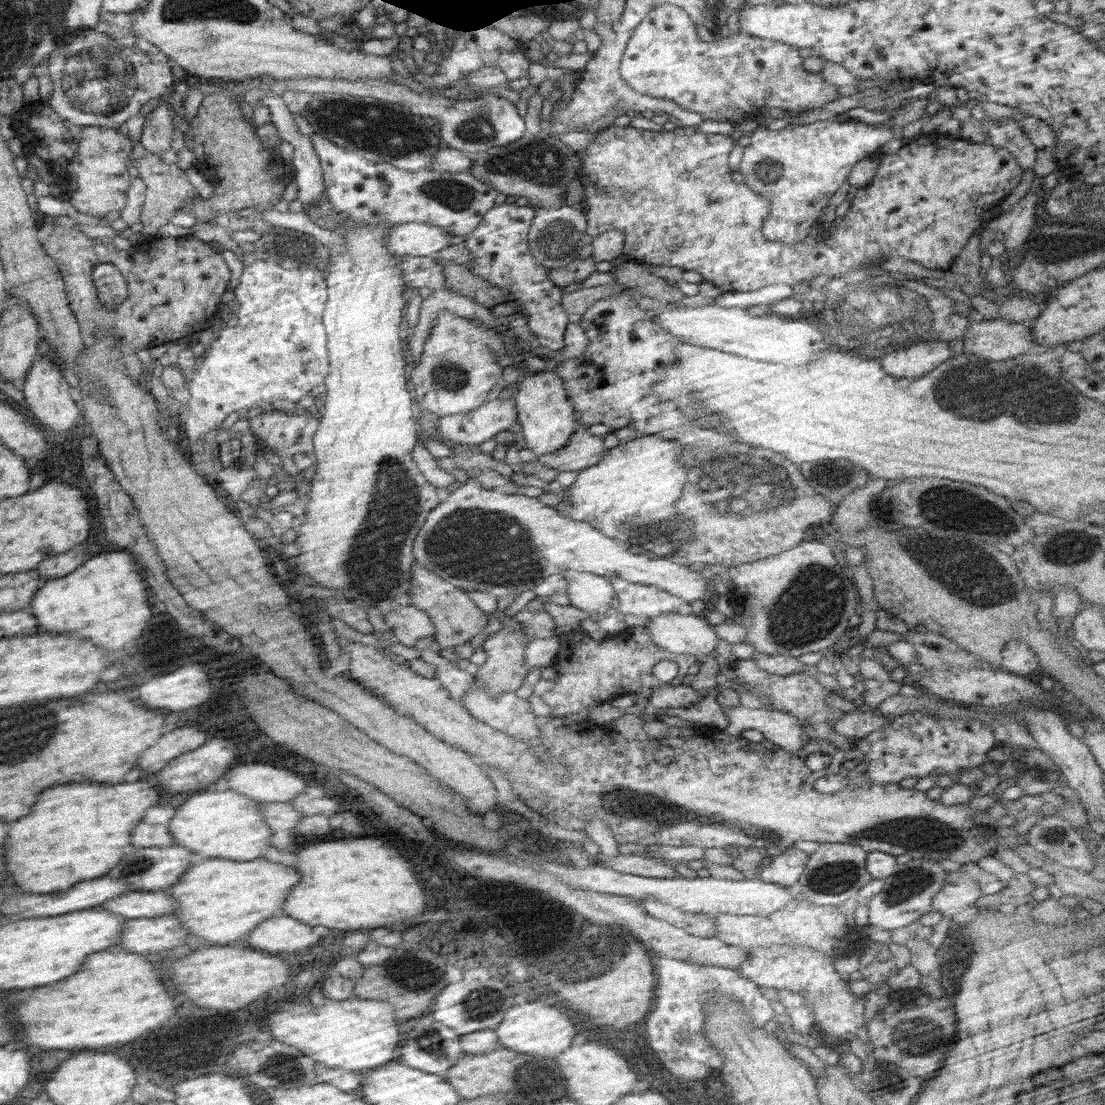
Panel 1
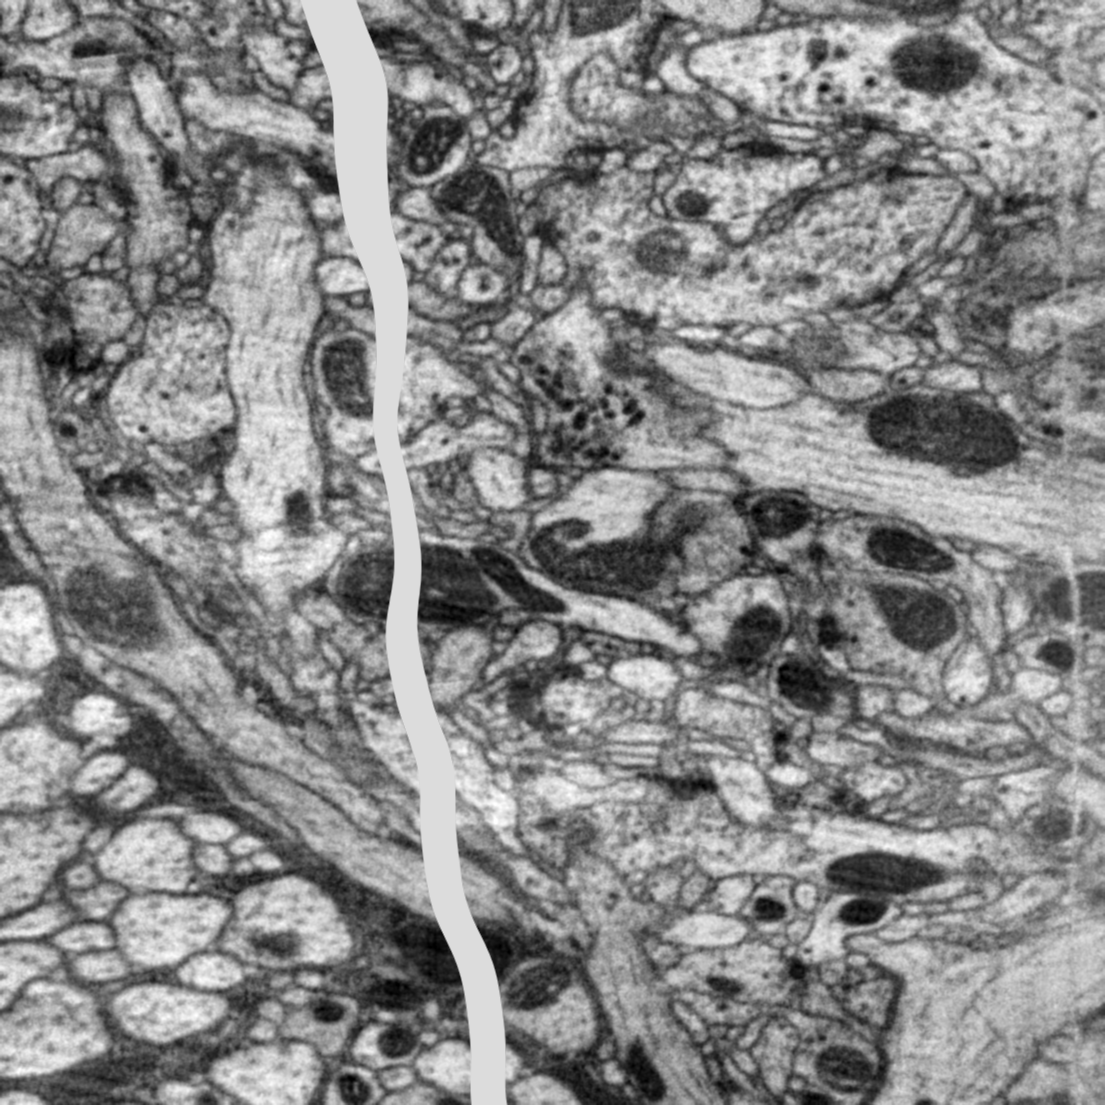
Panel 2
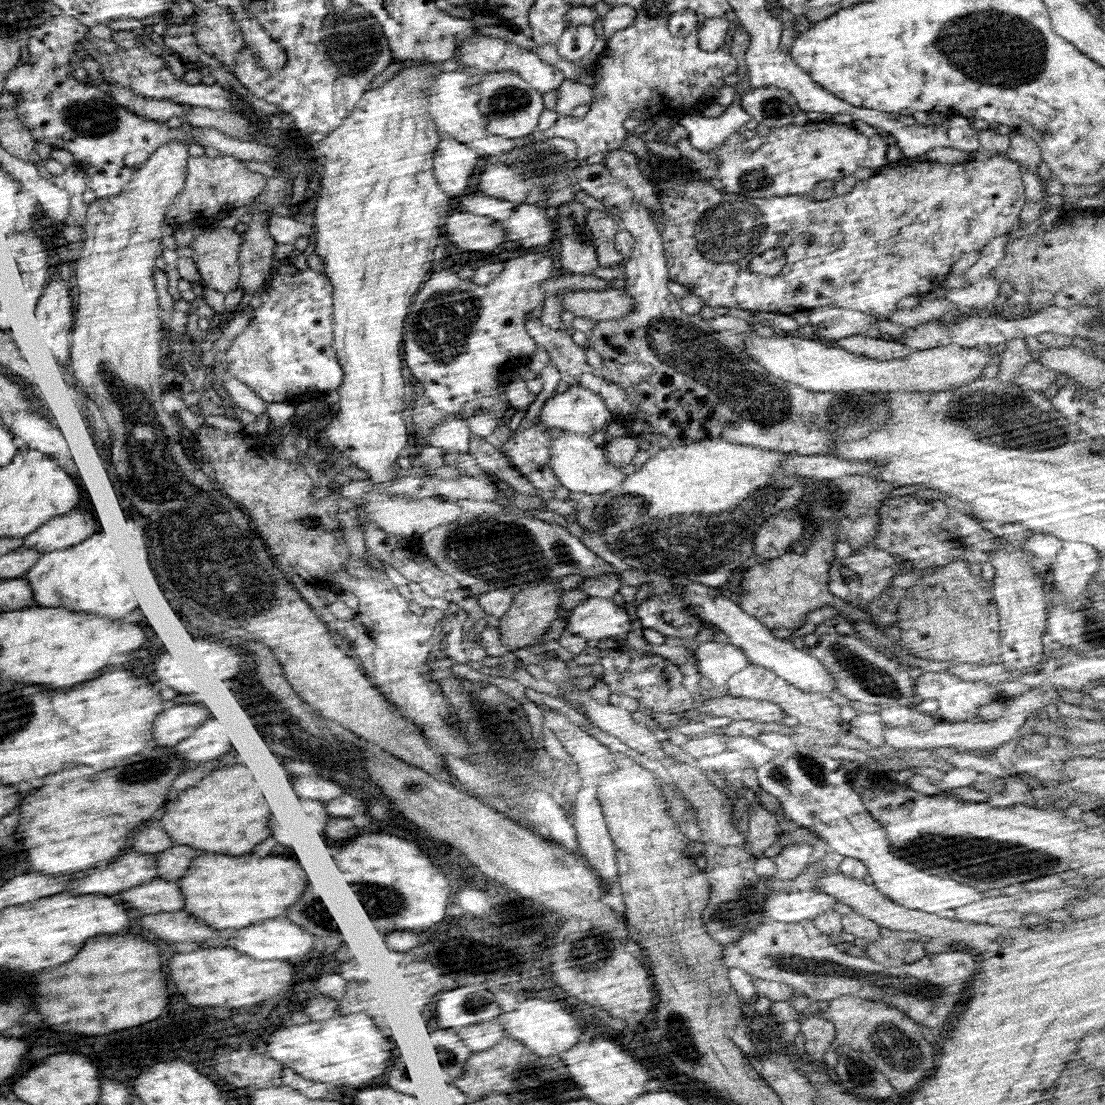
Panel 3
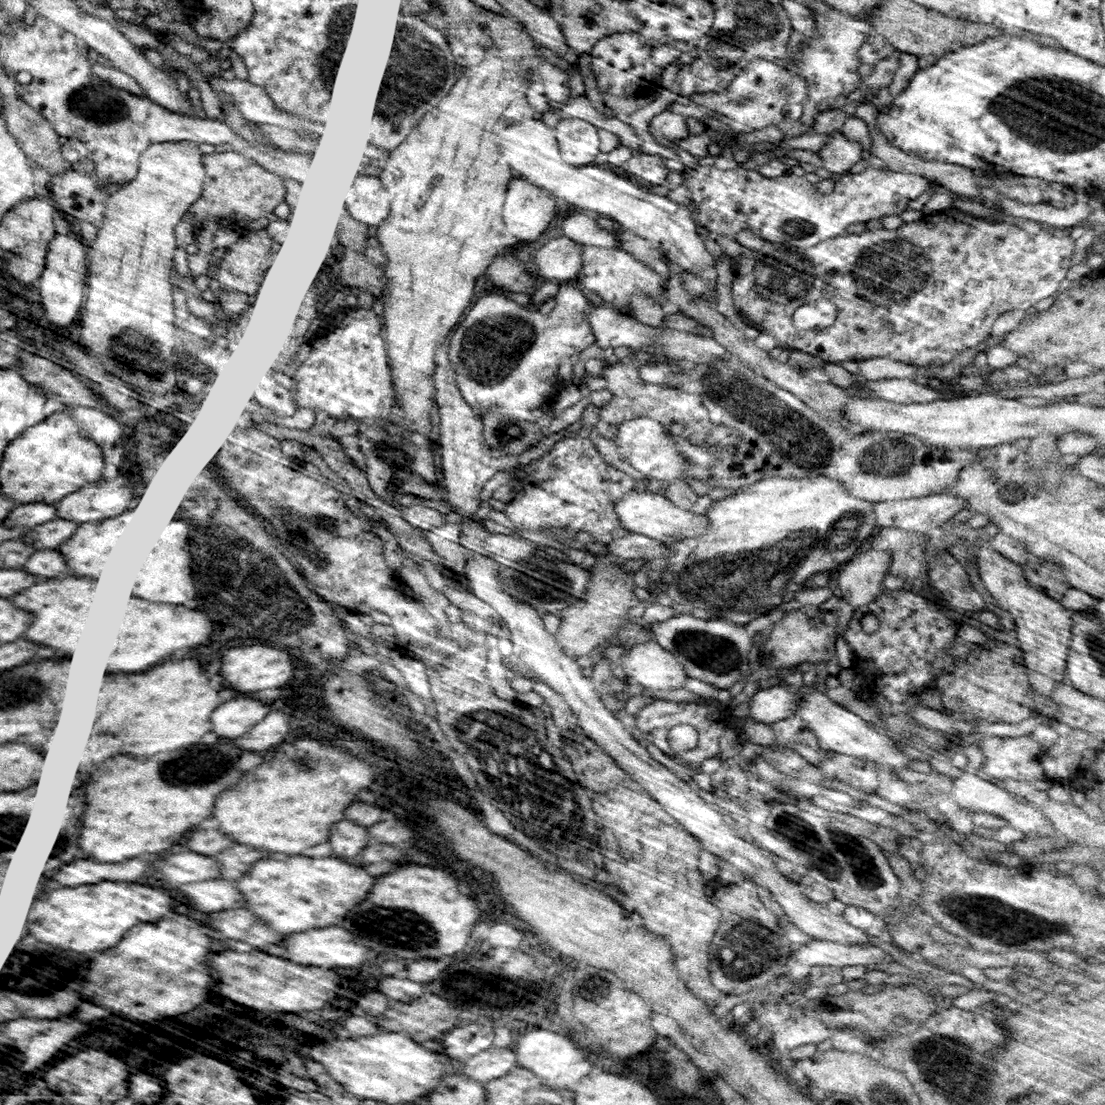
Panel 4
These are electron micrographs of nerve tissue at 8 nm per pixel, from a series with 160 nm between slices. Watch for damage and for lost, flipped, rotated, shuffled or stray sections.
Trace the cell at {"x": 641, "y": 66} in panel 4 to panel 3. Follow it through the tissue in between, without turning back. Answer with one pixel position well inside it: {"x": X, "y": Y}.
{"x": 549, "y": 18}

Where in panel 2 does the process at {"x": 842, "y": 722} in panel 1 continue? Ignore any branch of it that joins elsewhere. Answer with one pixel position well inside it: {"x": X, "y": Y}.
{"x": 827, "y": 747}

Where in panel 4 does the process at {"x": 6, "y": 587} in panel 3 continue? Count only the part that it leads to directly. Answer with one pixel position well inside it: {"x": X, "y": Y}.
{"x": 45, "y": 565}

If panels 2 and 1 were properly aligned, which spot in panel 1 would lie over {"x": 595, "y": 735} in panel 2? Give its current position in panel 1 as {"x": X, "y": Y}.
{"x": 658, "y": 700}

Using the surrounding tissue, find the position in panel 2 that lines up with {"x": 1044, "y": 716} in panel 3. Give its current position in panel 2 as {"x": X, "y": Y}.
{"x": 998, "y": 727}

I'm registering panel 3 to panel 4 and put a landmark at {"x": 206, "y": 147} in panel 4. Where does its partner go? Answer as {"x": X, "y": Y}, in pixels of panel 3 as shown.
{"x": 197, "y": 151}

